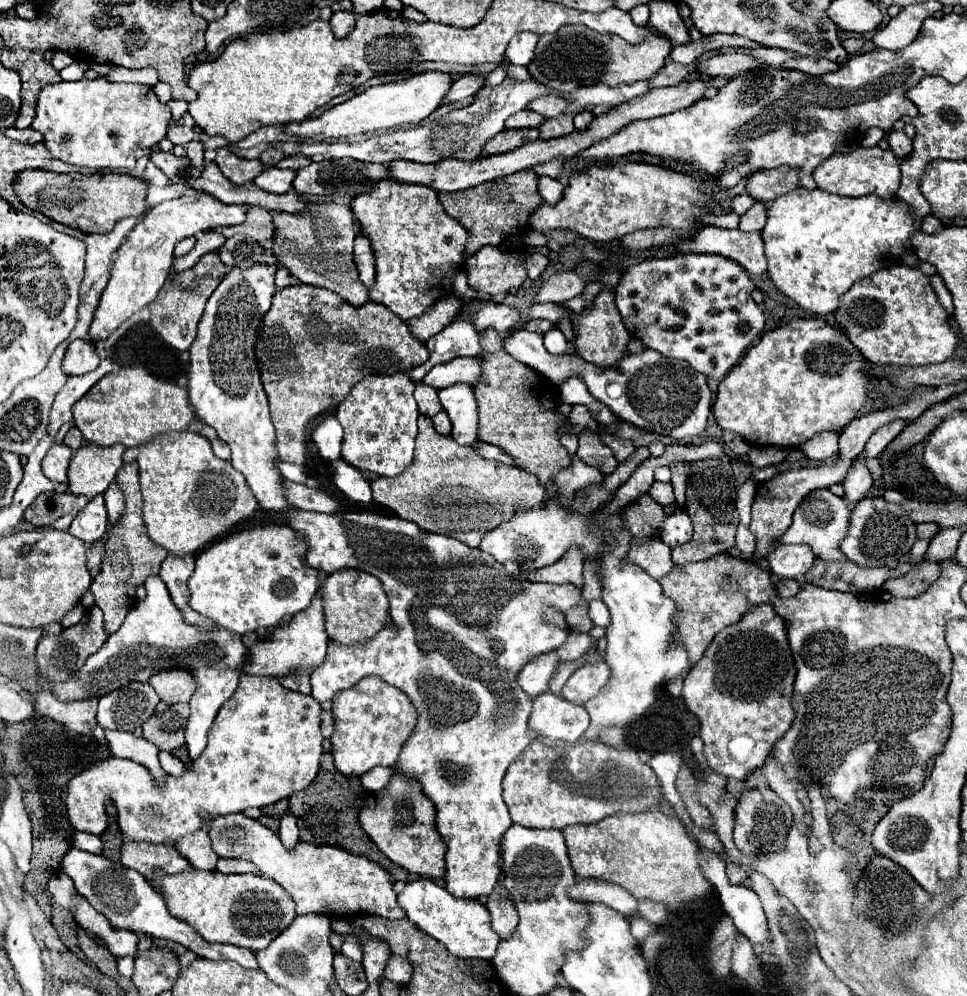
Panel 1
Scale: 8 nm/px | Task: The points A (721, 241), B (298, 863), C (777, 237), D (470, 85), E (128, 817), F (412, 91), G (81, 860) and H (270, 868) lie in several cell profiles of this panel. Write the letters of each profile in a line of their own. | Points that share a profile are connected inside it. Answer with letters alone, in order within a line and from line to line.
A
B H
C
D
E
F
G

